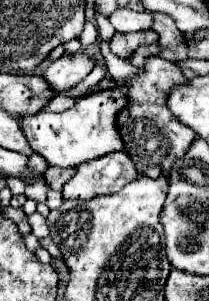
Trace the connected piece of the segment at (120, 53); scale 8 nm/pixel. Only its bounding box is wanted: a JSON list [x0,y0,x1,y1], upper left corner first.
[110,30,158,58]

